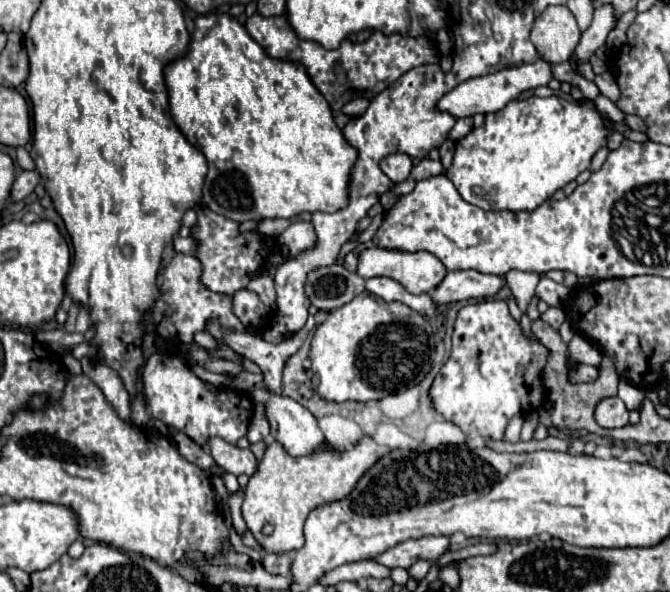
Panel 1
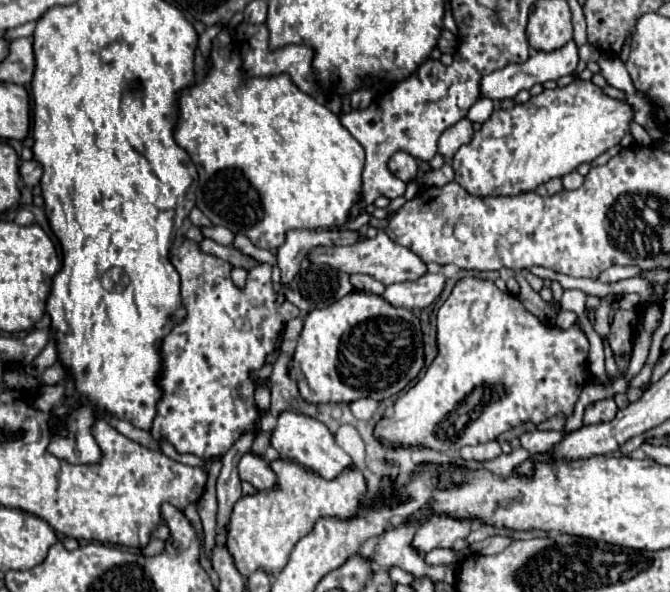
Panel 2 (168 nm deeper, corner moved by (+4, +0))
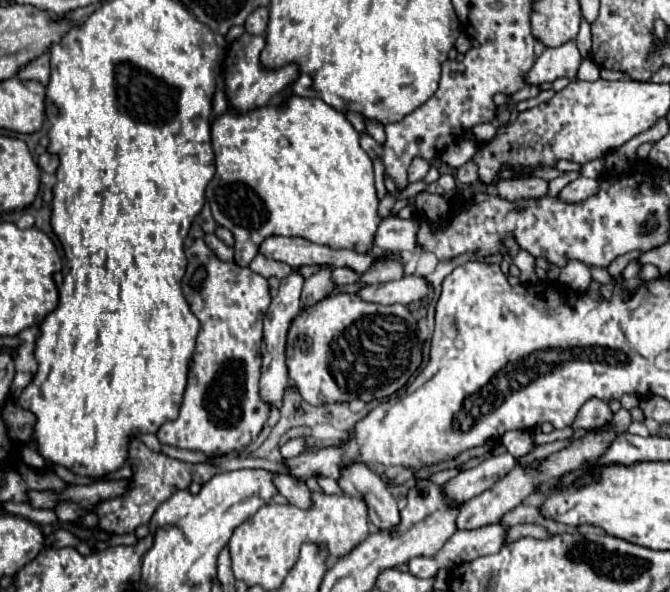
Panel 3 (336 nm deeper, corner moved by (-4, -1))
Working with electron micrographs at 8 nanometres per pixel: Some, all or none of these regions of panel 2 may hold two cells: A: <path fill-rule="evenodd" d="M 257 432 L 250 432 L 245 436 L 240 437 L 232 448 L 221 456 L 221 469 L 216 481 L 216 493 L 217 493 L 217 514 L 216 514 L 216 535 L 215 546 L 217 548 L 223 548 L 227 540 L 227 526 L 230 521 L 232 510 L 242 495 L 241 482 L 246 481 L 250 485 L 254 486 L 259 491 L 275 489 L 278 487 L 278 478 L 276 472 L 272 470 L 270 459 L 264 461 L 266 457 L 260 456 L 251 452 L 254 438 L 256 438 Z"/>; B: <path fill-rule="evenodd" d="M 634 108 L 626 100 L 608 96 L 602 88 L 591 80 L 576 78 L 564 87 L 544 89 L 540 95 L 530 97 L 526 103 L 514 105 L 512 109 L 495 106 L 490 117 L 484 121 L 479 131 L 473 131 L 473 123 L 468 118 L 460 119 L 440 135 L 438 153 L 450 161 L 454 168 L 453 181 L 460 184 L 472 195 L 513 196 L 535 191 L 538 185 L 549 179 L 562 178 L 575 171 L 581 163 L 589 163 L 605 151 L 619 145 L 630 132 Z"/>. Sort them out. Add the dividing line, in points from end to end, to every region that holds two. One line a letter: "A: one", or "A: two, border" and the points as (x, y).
A: two, border (250, 452), (248, 451), (239, 460), (236, 468), (237, 475), (241, 481)
B: two, border (474, 131), (471, 140), (464, 143), (449, 160)

